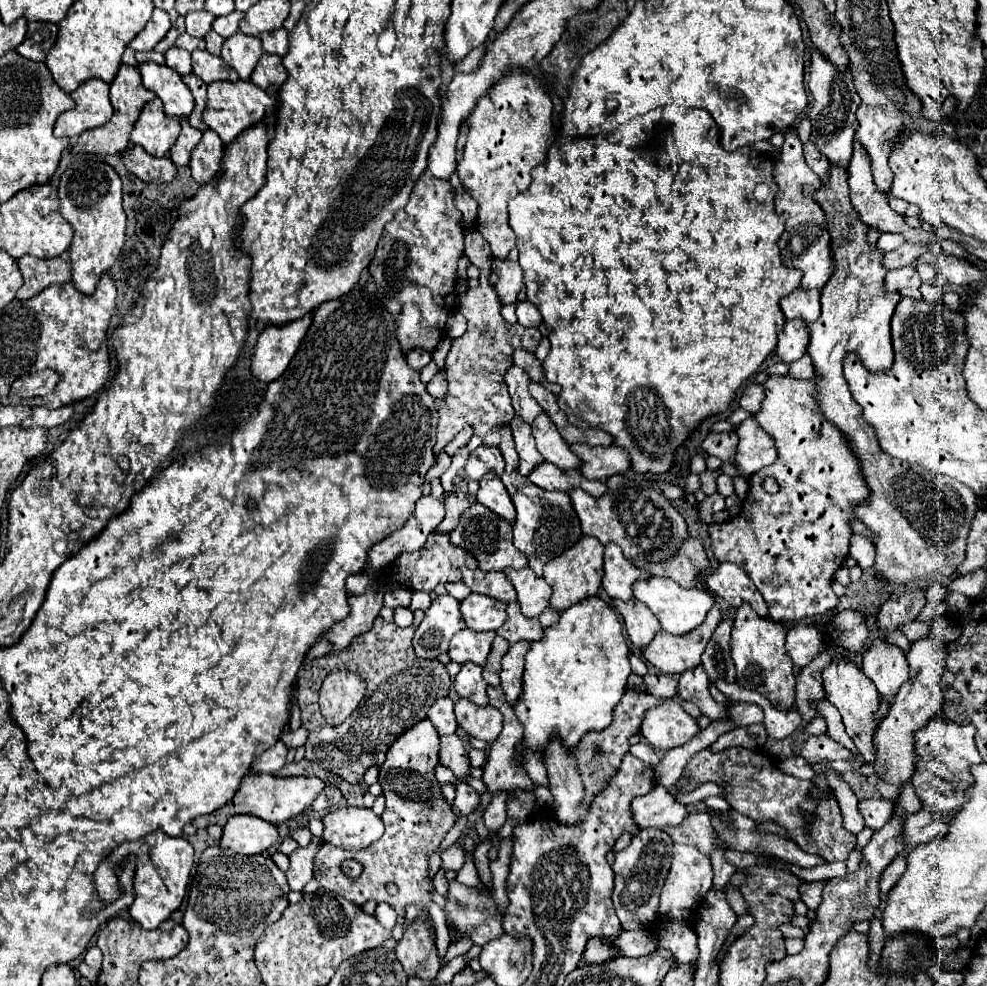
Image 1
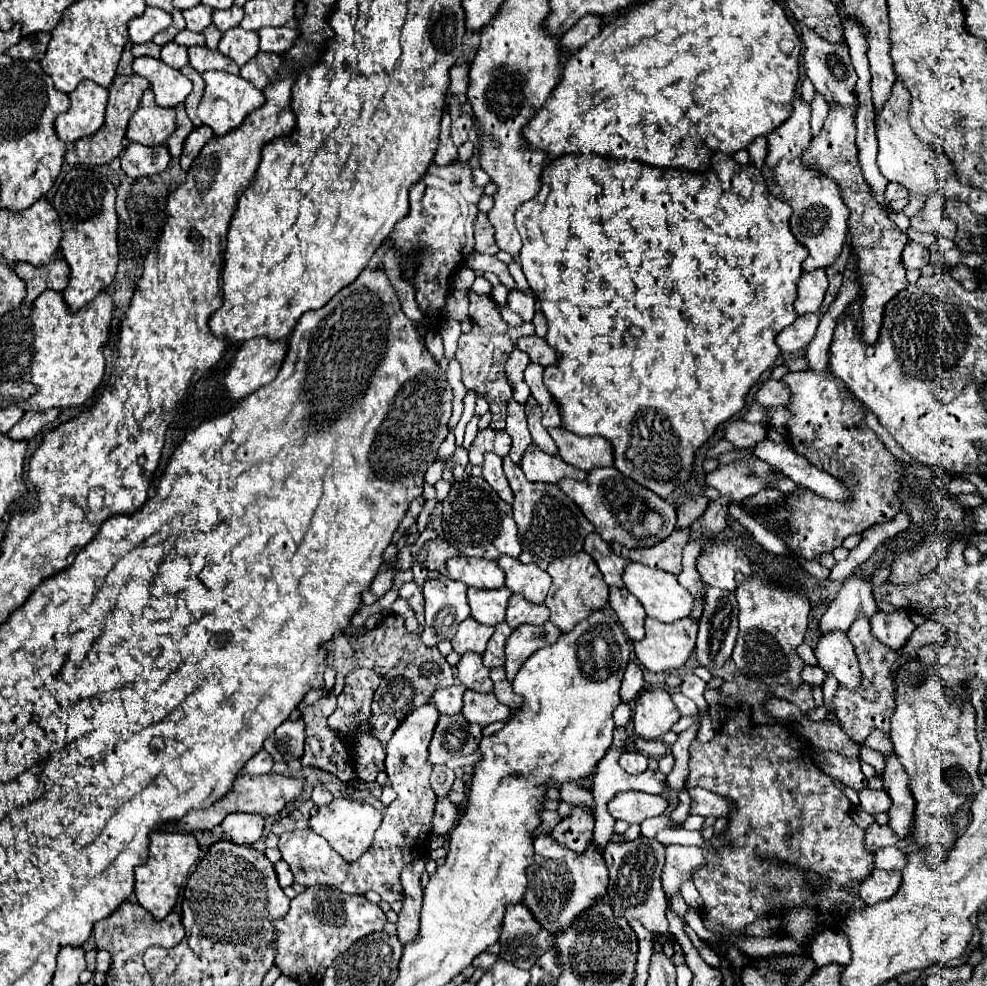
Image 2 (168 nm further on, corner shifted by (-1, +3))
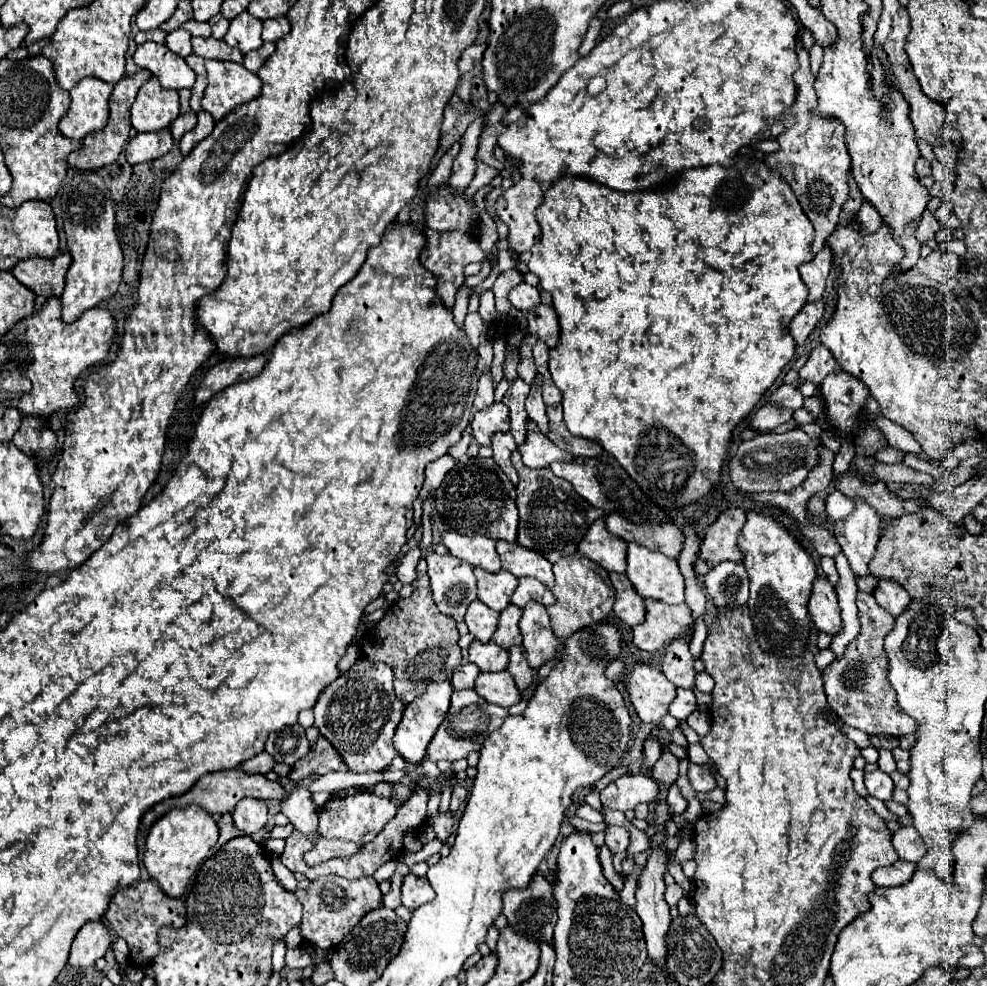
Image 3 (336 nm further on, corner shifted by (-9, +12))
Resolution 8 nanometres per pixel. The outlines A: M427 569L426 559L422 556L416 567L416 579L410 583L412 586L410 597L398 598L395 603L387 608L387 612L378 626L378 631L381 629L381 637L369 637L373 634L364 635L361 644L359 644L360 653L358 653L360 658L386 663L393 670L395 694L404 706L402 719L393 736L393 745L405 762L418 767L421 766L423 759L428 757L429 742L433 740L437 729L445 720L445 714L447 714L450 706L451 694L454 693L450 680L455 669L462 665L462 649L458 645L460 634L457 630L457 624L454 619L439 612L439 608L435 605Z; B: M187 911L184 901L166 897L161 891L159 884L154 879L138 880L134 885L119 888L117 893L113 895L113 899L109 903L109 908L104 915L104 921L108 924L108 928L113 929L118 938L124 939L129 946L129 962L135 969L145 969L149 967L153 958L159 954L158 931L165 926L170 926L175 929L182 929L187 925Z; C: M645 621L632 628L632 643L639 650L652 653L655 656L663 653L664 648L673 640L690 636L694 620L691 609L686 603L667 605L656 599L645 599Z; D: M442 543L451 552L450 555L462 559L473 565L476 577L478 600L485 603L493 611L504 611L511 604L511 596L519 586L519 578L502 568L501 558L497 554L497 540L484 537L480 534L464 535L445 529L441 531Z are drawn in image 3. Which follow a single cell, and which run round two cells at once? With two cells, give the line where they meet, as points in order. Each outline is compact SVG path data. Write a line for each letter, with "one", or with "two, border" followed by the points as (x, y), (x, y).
A: two, border (449, 681), (431, 682), (421, 694), (415, 696), (404, 706)
B: one
C: one
D: two, border (474, 568), (481, 566), (489, 572), (499, 572), (502, 568)

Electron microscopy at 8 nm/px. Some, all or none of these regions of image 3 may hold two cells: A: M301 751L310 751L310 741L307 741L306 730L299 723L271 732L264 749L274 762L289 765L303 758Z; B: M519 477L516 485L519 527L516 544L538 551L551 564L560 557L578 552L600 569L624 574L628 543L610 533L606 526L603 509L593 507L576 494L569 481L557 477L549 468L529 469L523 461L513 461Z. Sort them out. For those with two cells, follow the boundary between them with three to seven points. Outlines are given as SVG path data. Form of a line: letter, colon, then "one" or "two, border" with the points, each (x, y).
A: one
B: two, border (603, 517), (601, 516), (587, 529), (587, 532), (577, 546), (578, 551)

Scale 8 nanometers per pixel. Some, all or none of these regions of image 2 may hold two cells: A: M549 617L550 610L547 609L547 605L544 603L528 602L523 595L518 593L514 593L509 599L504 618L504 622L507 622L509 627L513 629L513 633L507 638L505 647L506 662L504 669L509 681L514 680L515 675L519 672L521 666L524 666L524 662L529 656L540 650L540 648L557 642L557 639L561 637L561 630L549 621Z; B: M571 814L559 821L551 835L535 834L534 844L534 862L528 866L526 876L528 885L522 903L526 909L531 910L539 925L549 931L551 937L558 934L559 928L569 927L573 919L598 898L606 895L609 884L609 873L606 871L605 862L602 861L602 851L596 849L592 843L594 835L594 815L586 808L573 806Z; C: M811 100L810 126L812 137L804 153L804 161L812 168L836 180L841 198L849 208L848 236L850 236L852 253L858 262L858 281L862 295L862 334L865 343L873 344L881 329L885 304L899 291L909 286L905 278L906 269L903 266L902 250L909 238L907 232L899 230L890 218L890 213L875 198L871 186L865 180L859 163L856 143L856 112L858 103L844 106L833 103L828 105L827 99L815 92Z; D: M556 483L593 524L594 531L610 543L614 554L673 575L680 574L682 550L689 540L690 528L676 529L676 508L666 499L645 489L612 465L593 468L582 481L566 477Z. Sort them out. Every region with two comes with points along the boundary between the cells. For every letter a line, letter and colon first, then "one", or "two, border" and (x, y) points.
A: two, border (548, 621), (539, 625), (520, 623), (513, 629)
B: two, border (549, 835), (578, 855), (582, 854), (591, 842)
C: two, border (829, 105), (820, 130), (812, 135)
D: two, border (676, 529), (661, 541), (650, 546), (634, 548), (627, 547), (617, 541), (609, 542)

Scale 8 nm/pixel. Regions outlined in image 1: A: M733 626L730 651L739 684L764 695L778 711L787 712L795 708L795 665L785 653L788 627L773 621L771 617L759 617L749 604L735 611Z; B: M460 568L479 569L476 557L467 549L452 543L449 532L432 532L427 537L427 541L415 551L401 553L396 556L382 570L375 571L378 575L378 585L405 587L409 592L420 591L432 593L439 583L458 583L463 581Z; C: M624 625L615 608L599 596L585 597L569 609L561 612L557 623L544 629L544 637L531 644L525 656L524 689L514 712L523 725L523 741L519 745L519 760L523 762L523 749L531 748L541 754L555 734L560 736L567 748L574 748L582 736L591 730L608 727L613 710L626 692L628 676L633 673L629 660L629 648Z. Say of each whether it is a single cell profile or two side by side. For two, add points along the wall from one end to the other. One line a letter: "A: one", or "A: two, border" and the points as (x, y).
A: one
B: one
C: one

